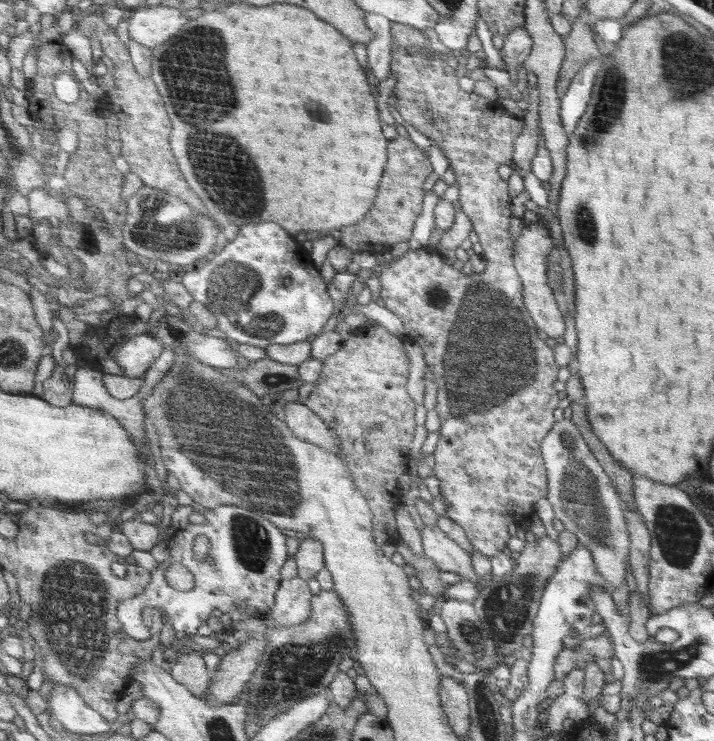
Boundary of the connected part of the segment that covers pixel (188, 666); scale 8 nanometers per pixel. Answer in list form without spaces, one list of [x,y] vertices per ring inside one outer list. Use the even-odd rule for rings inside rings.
[[[198,654],[178,656],[169,673],[196,697],[205,695],[212,684],[208,668],[204,666],[204,659]]]

